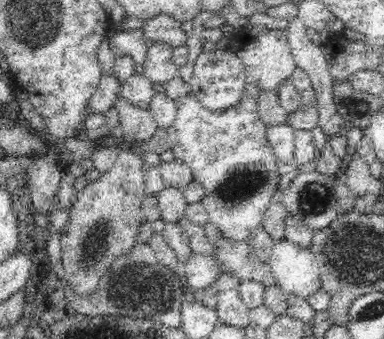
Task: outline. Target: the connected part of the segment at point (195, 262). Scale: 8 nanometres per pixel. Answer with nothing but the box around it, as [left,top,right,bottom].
[183,254,218,292]

